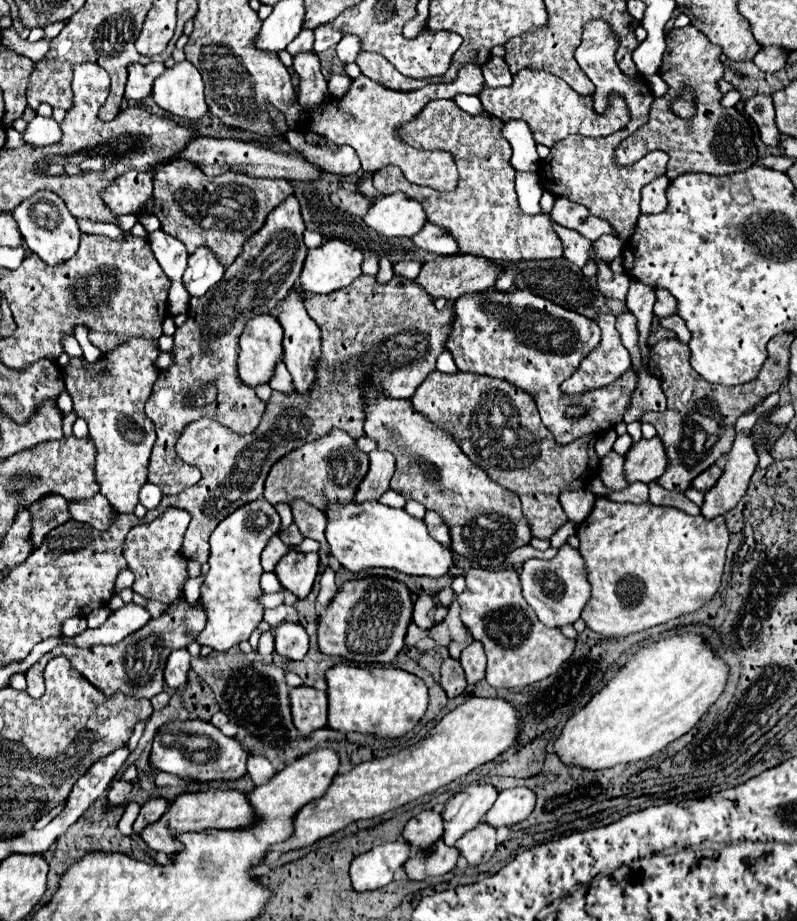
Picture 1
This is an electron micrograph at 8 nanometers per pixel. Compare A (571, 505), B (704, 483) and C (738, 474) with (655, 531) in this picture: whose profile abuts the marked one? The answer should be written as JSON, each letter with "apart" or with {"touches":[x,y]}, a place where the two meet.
{"A":{"touches":[590,512]},"B":"apart","C":{"touches":[712,518]}}

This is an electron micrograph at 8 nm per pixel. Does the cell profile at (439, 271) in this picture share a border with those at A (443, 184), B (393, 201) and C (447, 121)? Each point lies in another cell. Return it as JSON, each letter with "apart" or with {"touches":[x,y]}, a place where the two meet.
{"A":"apart","B":"apart","C":{"touches":[482,257]}}

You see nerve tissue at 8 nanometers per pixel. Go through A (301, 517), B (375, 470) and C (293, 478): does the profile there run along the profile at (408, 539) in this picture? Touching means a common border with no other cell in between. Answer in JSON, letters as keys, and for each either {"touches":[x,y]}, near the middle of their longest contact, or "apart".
{"A":{"touches":[324,531]},"B":{"touches":[365,501]},"C":{"touches":[337,504]}}

